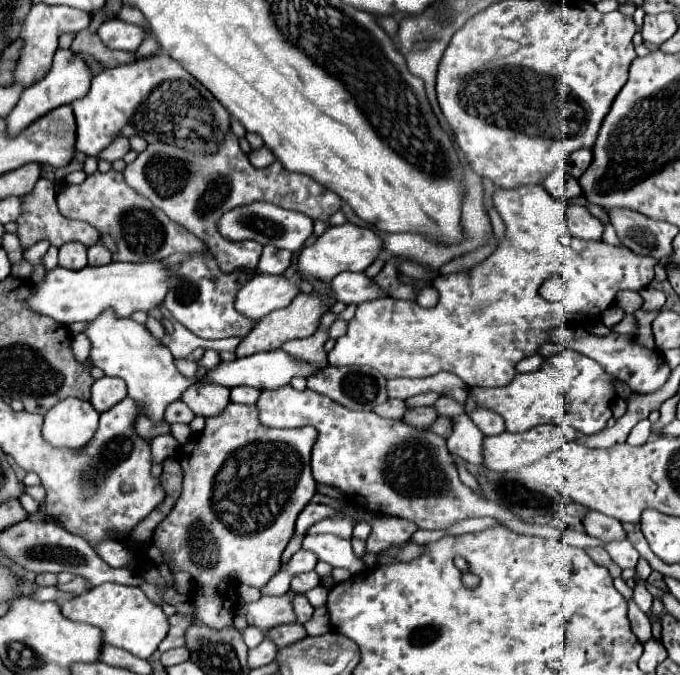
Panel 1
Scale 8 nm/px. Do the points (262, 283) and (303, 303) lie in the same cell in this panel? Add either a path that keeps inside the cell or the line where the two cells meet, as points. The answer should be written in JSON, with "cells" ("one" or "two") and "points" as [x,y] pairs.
{"cells":"two","points":[[255,324],[260,322],[267,314],[289,306],[292,299],[300,293]]}

